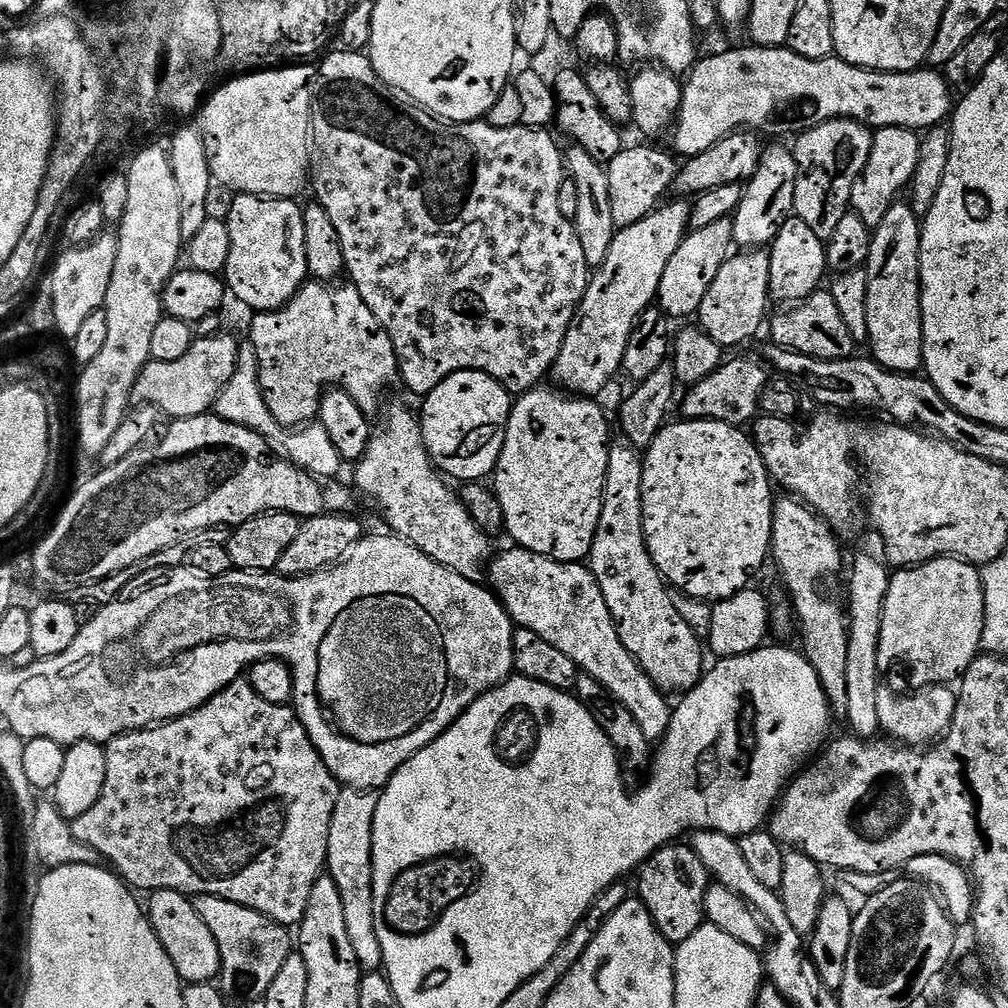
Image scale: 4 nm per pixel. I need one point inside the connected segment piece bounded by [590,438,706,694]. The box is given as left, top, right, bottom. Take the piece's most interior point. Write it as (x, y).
(639, 599)

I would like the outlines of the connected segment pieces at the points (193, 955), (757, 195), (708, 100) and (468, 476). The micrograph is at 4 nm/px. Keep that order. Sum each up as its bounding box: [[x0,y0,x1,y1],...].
[[147,888,220,984],[731,144,798,250],[671,48,954,157],[418,372,513,482]]

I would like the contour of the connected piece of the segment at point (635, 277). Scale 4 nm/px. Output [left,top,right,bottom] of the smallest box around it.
[551,198,692,398]

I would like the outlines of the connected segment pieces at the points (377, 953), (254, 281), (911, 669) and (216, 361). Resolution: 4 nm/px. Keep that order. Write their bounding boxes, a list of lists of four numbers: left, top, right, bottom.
[[326,786,384,972],[222,196,309,313],[878,556,984,690],[131,335,241,420]]

